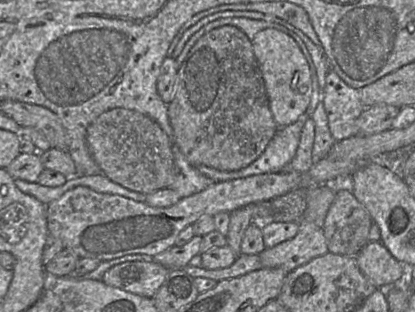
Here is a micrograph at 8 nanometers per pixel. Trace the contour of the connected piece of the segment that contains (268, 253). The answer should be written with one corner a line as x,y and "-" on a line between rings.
301,220
295,237
265,248
258,256
263,268
279,268
290,273
327,252
323,229
312,222

